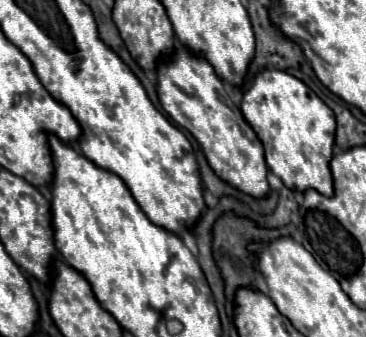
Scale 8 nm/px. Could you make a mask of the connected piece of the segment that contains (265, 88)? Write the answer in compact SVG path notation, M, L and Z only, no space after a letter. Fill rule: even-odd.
M282 70L258 72L252 88L244 90L242 114L264 146L268 168L290 190L314 188L324 196L332 194L328 162L332 158L336 120L332 110L304 82Z

